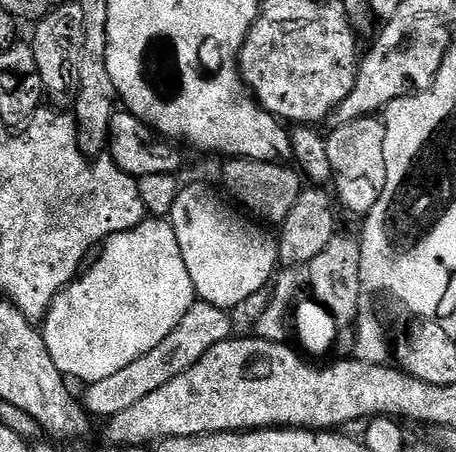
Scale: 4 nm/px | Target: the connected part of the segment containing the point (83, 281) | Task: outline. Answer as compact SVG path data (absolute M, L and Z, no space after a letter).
M145 220L133 230L108 239L99 254L100 259L92 267L89 265L61 290L42 323L46 348L50 356L54 356L54 364L58 364L69 379L77 378L81 384L106 380L106 376L122 372L122 368L158 348L197 301L196 289L190 280L190 272L186 272L186 260L182 260L182 248L178 248L178 236L174 236L171 221Z

